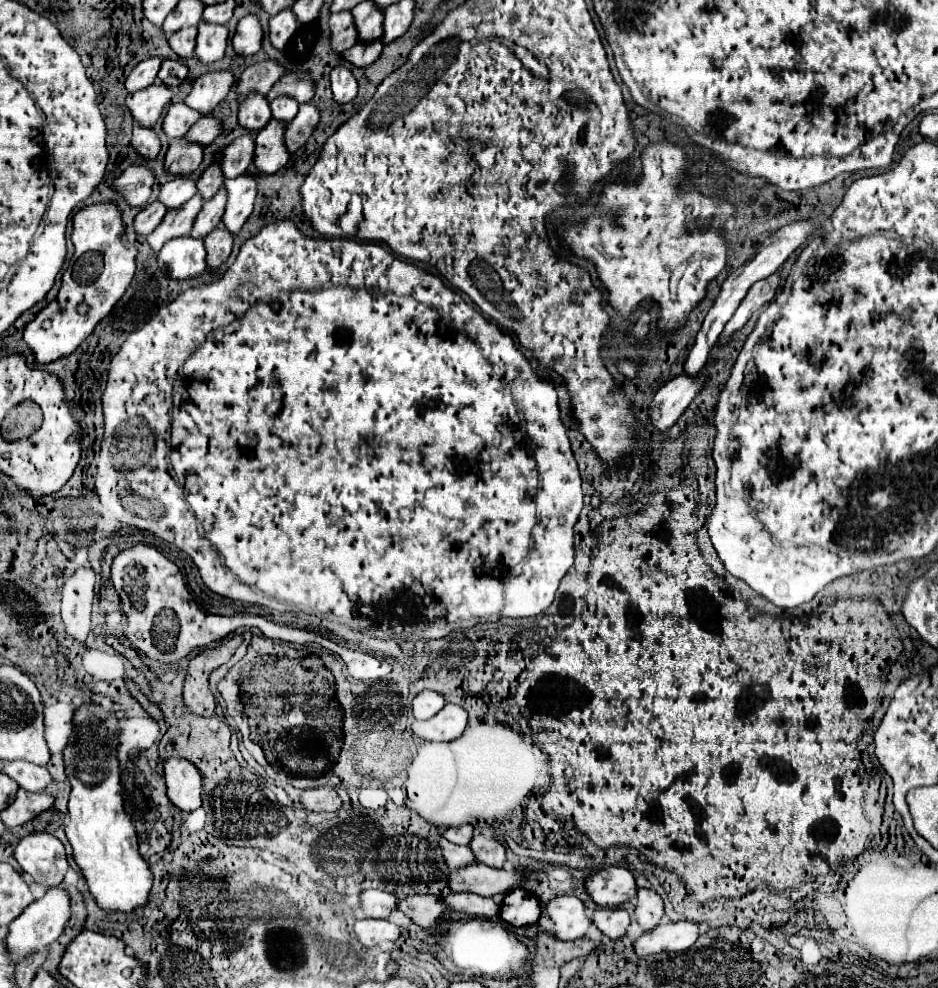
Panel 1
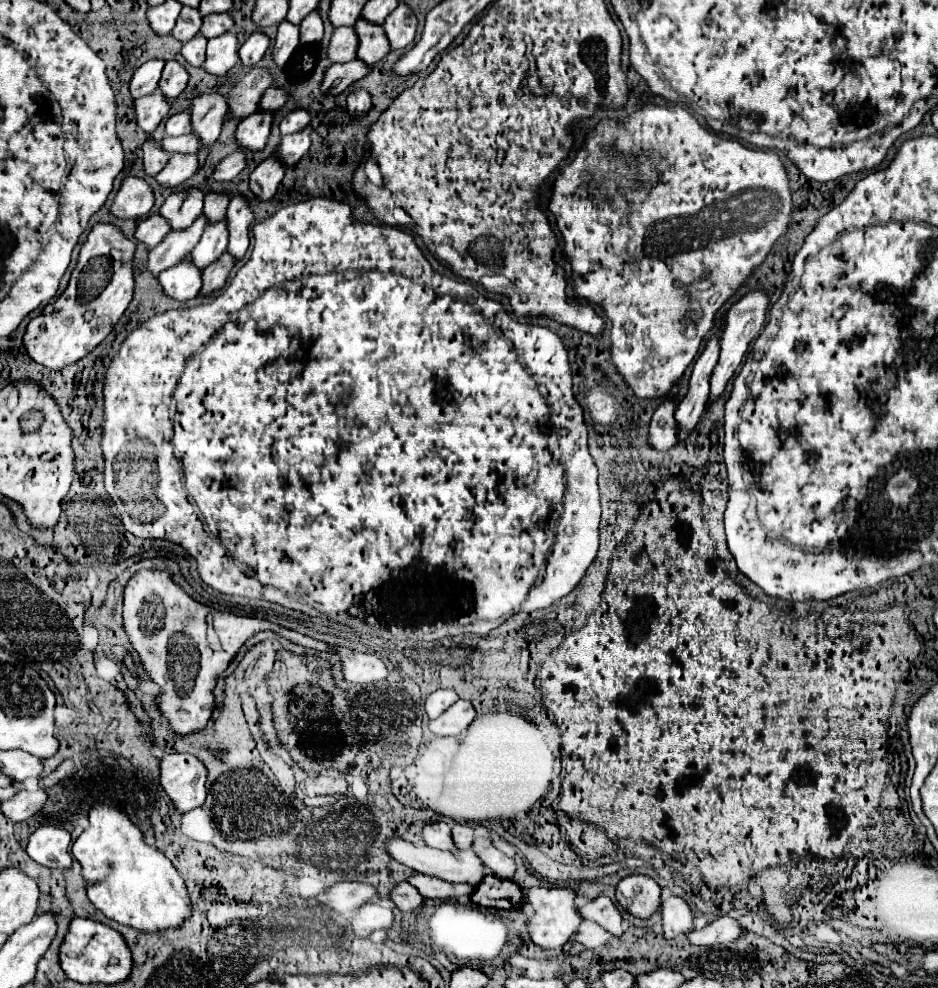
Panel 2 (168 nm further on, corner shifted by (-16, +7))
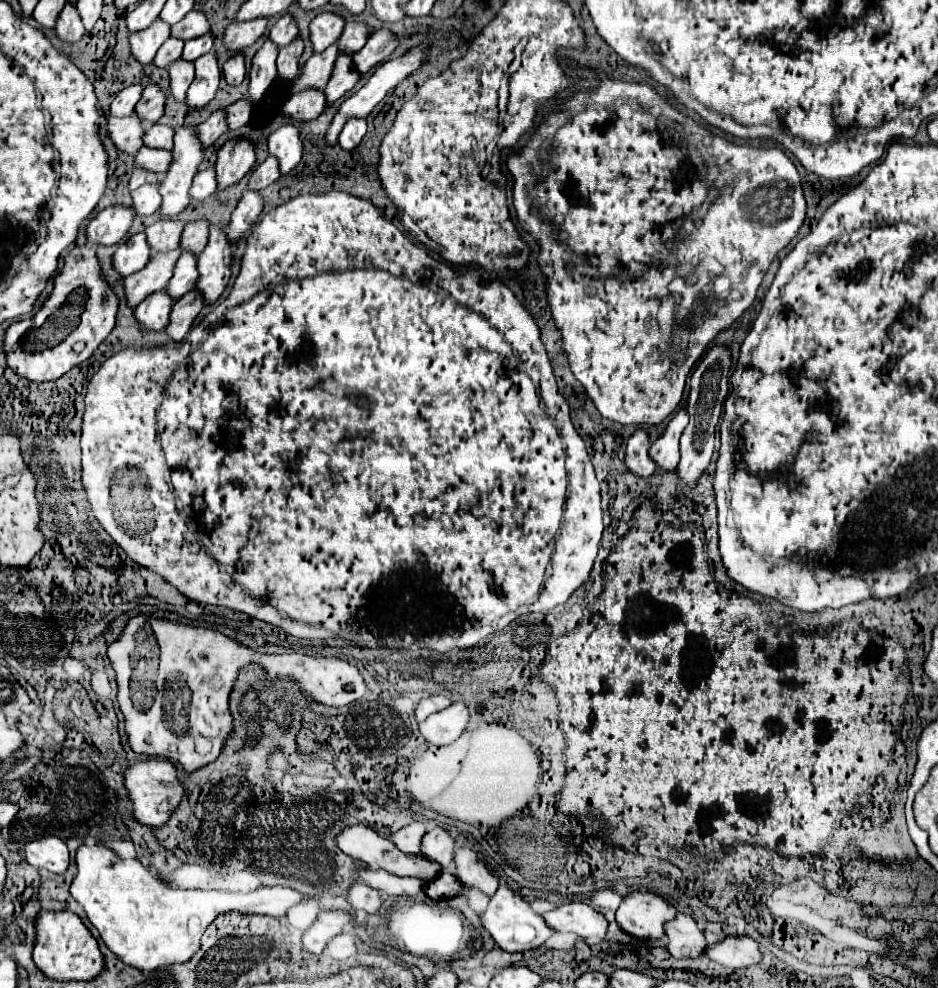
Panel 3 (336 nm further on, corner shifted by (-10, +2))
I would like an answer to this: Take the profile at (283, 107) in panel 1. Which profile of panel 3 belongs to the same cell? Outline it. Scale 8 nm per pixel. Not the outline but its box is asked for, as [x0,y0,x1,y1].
[268,125,302,175]

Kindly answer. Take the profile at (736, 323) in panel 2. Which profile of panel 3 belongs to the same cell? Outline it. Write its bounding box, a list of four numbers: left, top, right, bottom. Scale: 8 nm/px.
[678,345,732,487]

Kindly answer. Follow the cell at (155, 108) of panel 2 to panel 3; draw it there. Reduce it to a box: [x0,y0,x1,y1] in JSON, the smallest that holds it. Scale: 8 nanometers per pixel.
[108,113,142,153]

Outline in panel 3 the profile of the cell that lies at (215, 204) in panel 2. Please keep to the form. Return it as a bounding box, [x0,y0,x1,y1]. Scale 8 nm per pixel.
[180,219,210,253]

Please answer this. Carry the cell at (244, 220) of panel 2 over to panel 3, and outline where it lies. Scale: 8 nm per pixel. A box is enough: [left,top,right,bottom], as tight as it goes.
[196,225,232,305]

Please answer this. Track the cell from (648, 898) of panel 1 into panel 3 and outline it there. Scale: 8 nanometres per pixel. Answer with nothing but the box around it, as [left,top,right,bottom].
[664,913,708,959]

